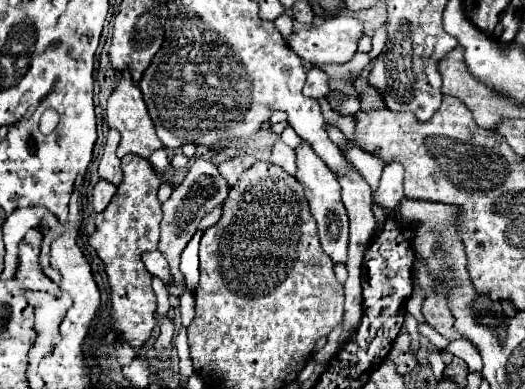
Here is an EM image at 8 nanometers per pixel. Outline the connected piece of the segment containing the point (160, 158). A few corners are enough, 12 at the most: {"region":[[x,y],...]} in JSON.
{"region":[[163,148],[155,150],[147,160],[157,174],[169,168]]}

